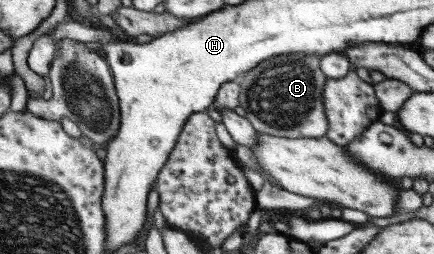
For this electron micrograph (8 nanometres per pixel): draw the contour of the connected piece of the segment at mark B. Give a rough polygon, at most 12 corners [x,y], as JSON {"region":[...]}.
{"region":[[318,55],[265,59],[237,79],[257,133],[326,135]]}

